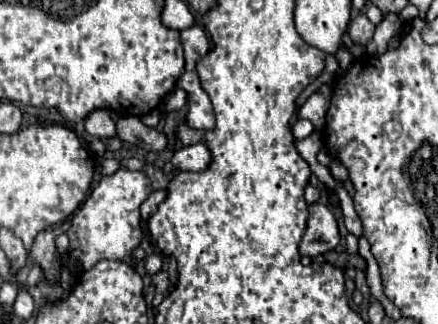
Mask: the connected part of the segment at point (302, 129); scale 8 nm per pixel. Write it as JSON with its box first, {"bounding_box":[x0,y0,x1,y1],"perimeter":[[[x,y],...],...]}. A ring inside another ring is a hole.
{"bounding_box":[291,119,313,141],"perimeter":[[[298,119],[295,125],[291,127],[291,135],[293,135],[293,141],[299,141],[299,139],[305,139],[313,133],[313,123],[307,119]]]}

